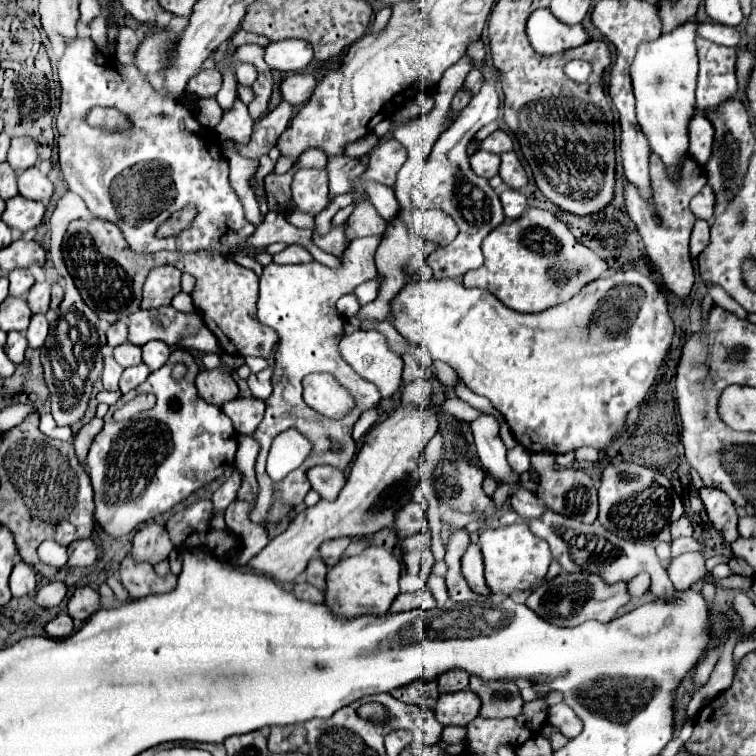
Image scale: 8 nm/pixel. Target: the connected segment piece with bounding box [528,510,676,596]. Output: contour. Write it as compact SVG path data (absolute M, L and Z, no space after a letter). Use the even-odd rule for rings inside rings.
M546 510L540 520L534 520L528 526L532 528L532 532L538 538L548 542L552 560L556 560L562 566L562 572L566 572L566 574L600 574L600 578L606 584L616 584L616 582L630 582L636 574L648 572L660 590L660 592L654 590L654 596L672 596L672 592L676 592L670 578L666 576L666 570L660 566L660 560L658 560L654 548L628 542L628 540L608 532L598 522L588 526L588 524L582 524L582 522L566 518L566 516L556 516L556 512L552 512L552 510Z

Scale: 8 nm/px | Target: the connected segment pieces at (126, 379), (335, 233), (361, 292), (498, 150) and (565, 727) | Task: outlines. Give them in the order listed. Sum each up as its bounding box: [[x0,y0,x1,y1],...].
[[120,364,150,394],[314,222,348,256],[354,274,384,304],[480,130,512,154],[548,702,582,738]]

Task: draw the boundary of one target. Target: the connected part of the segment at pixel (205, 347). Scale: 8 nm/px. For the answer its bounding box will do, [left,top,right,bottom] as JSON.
[180,326,220,352]

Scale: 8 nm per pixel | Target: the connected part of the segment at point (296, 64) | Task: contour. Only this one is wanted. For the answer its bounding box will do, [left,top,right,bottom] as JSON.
[264,38,312,72]

